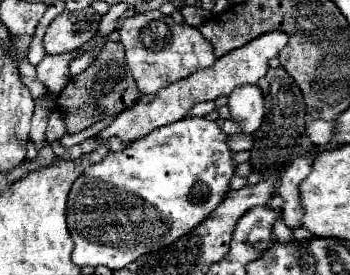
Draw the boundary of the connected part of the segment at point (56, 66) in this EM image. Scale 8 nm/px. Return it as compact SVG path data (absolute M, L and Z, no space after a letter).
M84 46L78 48L78 50L66 52L66 54L44 56L44 60L36 66L38 78L42 80L42 84L46 84L50 88L50 92L60 94L62 88L68 84L68 80L70 80L70 72L68 72L70 62L78 56L80 50L84 50Z

